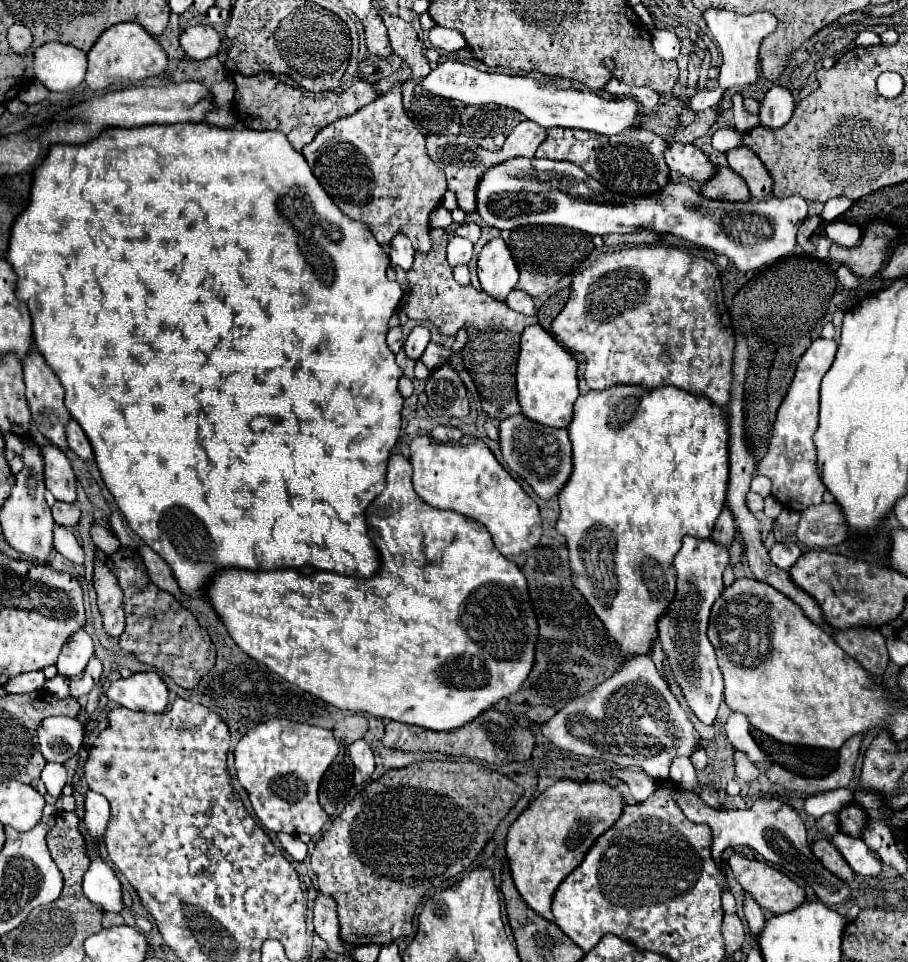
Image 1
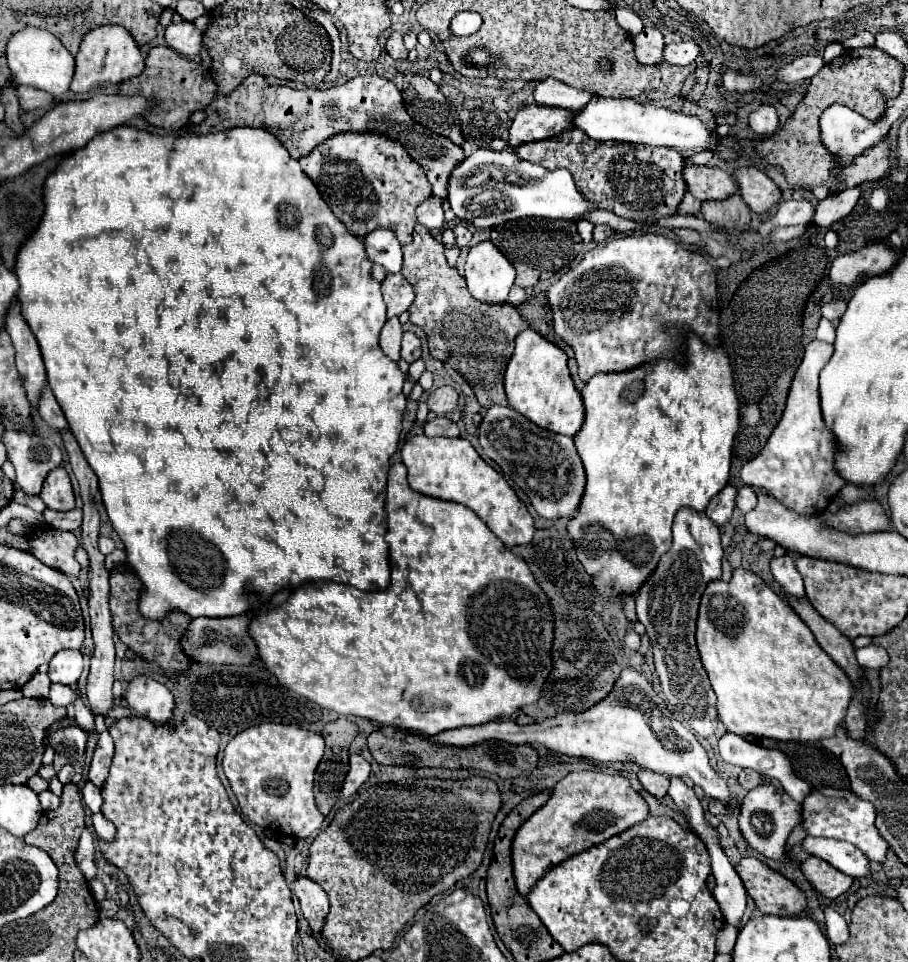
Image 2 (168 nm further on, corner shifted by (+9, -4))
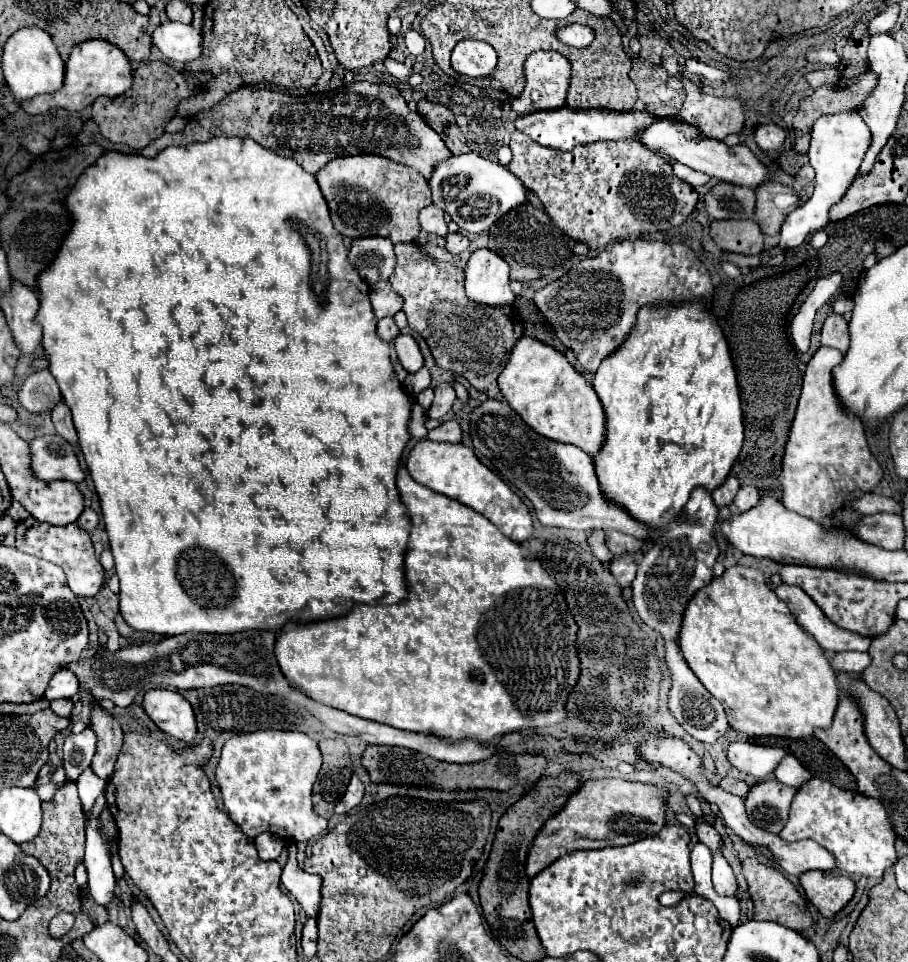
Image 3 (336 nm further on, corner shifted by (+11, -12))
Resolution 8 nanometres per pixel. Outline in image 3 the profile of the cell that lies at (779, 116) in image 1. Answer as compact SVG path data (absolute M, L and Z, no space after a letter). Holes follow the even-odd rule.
M760 124L754 132L754 140L762 150L778 150L784 144L784 130L776 124Z

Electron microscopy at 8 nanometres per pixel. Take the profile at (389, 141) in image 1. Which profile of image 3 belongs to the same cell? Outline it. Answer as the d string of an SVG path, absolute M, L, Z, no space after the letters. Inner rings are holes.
M372 154L336 158L316 174L316 182L328 202L336 230L352 240L384 236L394 244L414 242L420 232L418 210L432 202L428 182L416 170Z

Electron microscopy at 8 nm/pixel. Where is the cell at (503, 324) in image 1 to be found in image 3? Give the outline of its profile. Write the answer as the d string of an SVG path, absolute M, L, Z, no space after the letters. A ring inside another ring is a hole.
M416 242L396 244L394 250L398 264L390 284L404 298L402 310L408 316L408 326L426 340L440 368L464 376L488 398L502 400L496 380L522 336L520 320L508 306L492 308L468 300L464 294L464 272L448 262L434 260Z

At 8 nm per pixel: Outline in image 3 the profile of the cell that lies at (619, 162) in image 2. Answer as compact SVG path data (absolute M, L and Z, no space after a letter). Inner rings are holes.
M514 132L510 140L512 162L508 170L516 174L528 190L532 190L542 204L546 206L552 222L564 230L570 238L588 244L592 250L602 250L610 242L620 238L638 238L642 234L656 234L660 230L668 230L680 226L692 212L698 202L698 192L674 176L670 162L656 152L648 152L640 142L622 140L622 142L592 142L584 146L576 146L572 152L562 152L554 148L544 148L524 136L522 132ZM610 146L626 146L626 158L614 156Z

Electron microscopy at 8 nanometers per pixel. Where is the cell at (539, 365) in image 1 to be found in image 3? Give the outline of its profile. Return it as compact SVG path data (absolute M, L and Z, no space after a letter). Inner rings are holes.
M520 338L510 354L506 368L498 376L498 386L500 386L504 400L512 406L512 410L538 434L542 434L550 440L556 440L556 442L574 444L588 454L596 454L600 450L602 440L604 440L604 410L598 402L598 396L596 396L592 384L586 382L584 376L580 376L572 368L572 364L566 360L566 356L562 352L558 352L552 346L546 346L534 338Z

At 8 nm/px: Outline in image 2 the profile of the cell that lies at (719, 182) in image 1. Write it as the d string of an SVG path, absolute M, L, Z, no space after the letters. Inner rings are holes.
M742 196L728 198L726 202L704 202L702 216L718 228L722 226L722 230L748 230L752 222L750 208L744 204Z

